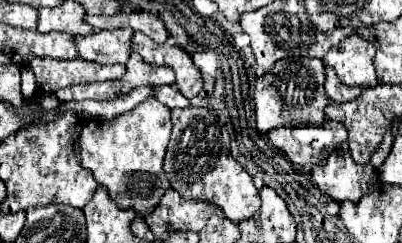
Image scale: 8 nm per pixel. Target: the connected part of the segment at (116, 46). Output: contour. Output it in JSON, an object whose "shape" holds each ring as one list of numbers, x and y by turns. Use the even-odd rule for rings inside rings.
{"shape":[[116,28,116,30,102,30,90,36,74,36,74,44,78,56,84,60,100,62,100,64,124,64,130,56,130,28]]}

